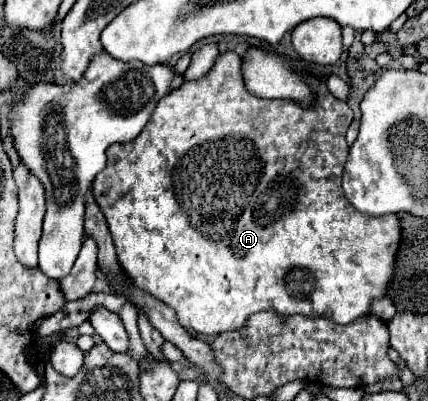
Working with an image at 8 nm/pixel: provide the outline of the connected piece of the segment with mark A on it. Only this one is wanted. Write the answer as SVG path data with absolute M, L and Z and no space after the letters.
M236 52L220 54L212 70L194 82L182 84L182 88L172 90L166 94L158 106L154 108L148 124L142 128L142 132L124 144L112 144L108 154L106 168L98 174L96 180L96 204L106 216L108 230L112 234L118 262L122 264L122 270L130 276L130 280L140 288L142 292L150 292L156 300L170 306L180 324L184 328L192 328L198 334L204 336L218 336L224 332L234 332L244 328L246 320L252 314L274 310L278 316L296 316L302 314L306 318L328 318L338 324L350 324L362 316L368 316L372 312L372 302L388 296L388 284L394 274L394 262L398 244L402 240L402 226L398 216L362 216L362 212L356 212L350 202L344 198L340 180L342 180L342 168L348 156L348 144L346 144L346 130L352 122L352 110L344 100L338 100L330 94L324 82L316 80L314 76L306 76L306 86L312 90L312 104L310 108L300 106L294 100L266 100L258 98L248 92L242 76L242 58Z

